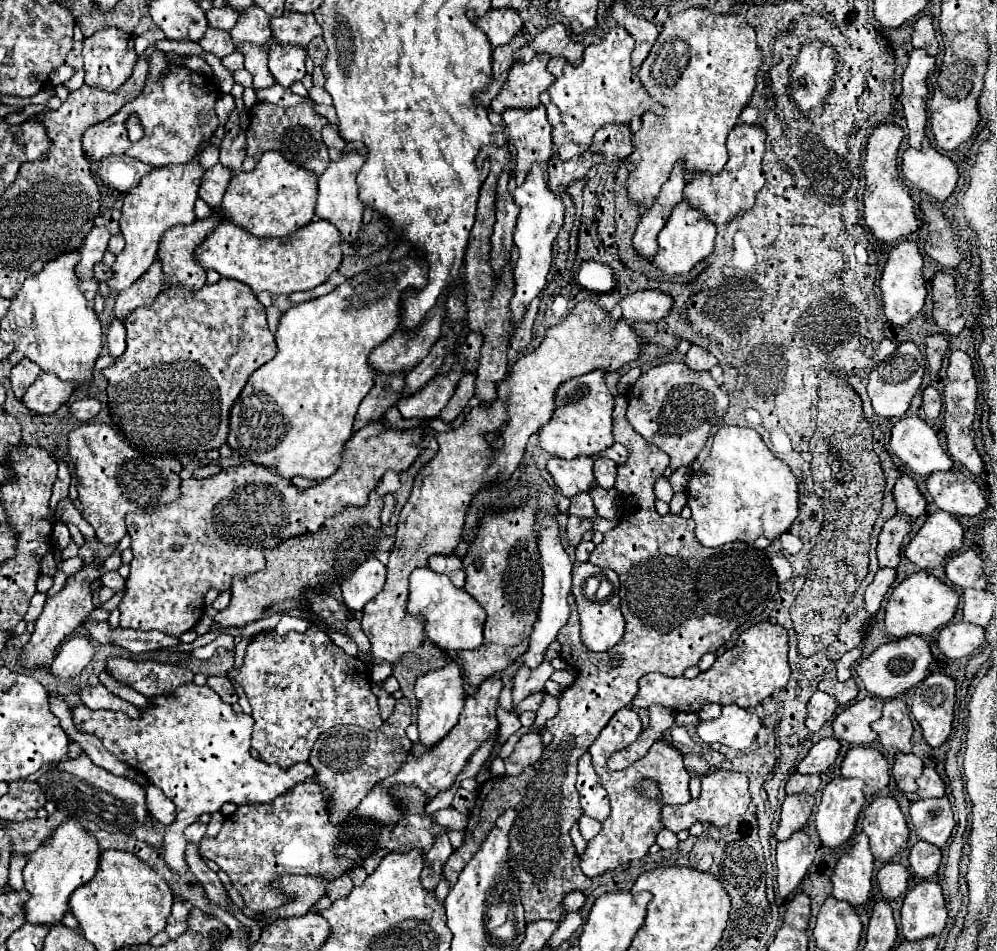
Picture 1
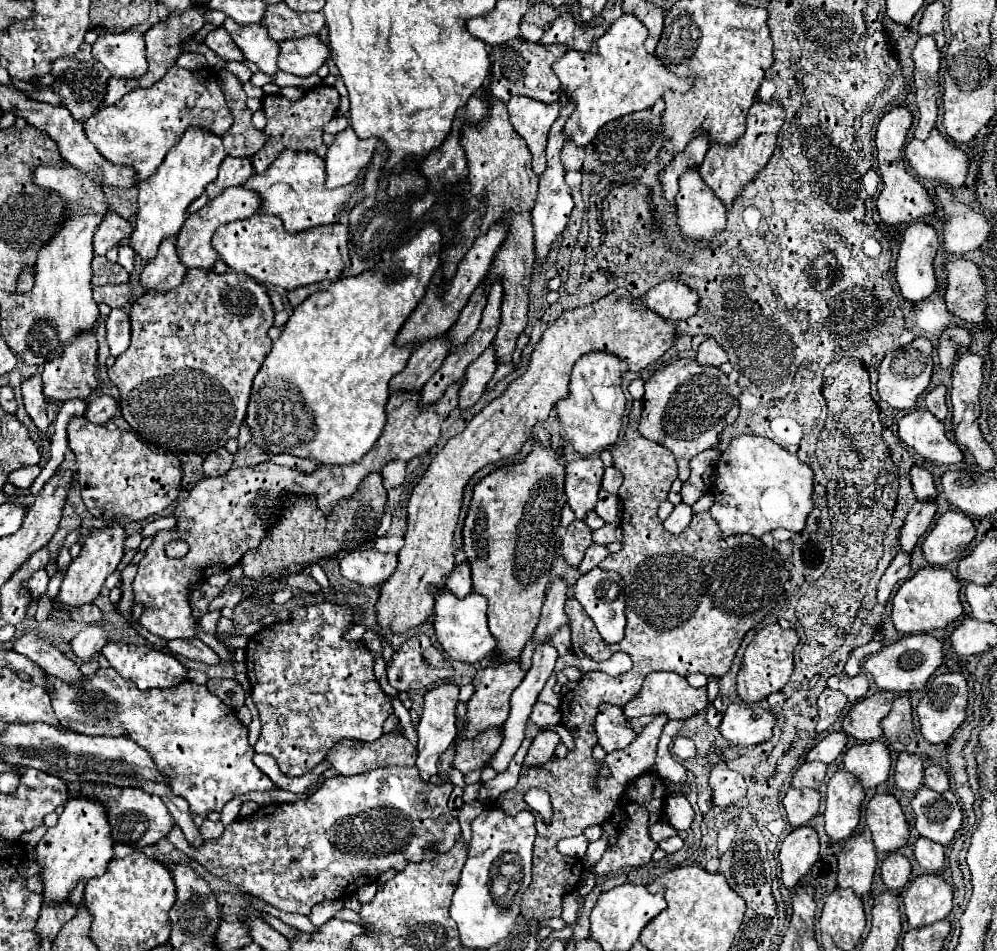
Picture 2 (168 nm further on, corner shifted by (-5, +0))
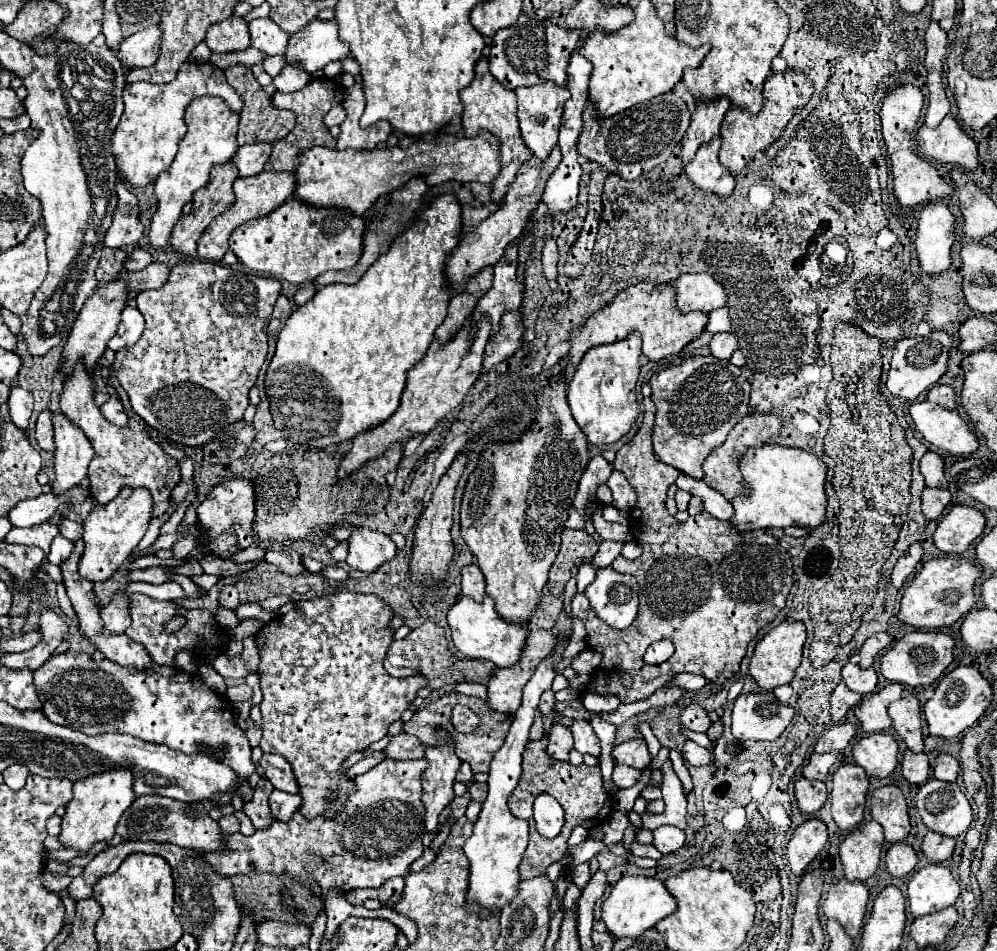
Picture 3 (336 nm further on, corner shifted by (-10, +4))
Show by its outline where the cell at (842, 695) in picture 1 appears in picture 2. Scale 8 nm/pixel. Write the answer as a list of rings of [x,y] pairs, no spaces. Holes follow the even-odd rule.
[[[837,674],[837,676],[831,676],[827,684],[829,684],[829,688],[835,688],[835,690],[847,694],[847,698],[851,702],[861,700],[869,690],[869,680],[865,674],[857,674],[853,678],[847,674]]]

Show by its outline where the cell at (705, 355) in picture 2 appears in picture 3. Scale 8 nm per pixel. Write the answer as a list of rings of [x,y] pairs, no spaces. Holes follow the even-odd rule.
[[[720,332],[720,334],[714,334],[714,336],[712,336],[710,352],[712,352],[714,358],[718,358],[718,360],[728,360],[736,348],[738,348],[738,344],[736,344],[736,336],[734,336],[734,334],[730,334],[730,332]]]

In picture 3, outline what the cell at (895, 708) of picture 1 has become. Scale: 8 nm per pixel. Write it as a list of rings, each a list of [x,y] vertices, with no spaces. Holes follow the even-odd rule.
[[[910,694],[888,706],[888,714],[894,722],[894,730],[914,752],[922,752],[922,732],[920,732],[920,704]]]

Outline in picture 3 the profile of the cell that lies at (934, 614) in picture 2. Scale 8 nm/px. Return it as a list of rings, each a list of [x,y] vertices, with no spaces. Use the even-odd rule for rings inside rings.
[[[940,556],[928,560],[914,576],[914,580],[906,586],[900,602],[898,618],[904,624],[914,626],[918,630],[934,630],[958,622],[976,604],[974,584],[978,576],[980,576],[980,568],[960,556],[944,556],[944,558]]]

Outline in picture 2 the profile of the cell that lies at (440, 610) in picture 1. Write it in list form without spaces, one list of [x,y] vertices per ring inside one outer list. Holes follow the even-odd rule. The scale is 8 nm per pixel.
[[[447,588],[435,594],[435,632],[437,640],[443,646],[443,650],[453,658],[461,662],[479,662],[483,658],[489,658],[497,650],[497,640],[489,632],[487,626],[487,598],[481,594],[471,592],[463,600],[451,594]]]

